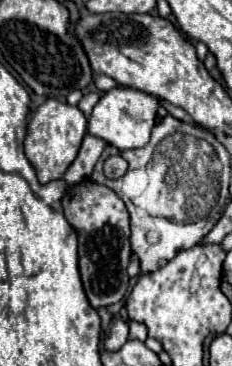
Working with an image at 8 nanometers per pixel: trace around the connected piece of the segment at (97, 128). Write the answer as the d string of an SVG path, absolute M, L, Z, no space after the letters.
M113 87L105 91L99 99L99 103L93 107L93 113L89 117L89 133L95 137L105 139L117 149L137 149L147 145L151 129L155 127L157 111L161 103L155 95L133 89L133 87Z

